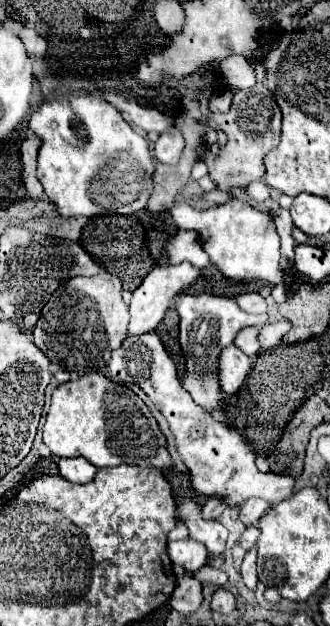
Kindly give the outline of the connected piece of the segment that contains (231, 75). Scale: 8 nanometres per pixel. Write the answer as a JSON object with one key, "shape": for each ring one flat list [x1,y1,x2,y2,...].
{"shape":[[232,54,221,61,220,73,228,86,236,86,239,90,249,89,256,83,254,68,240,55]]}

